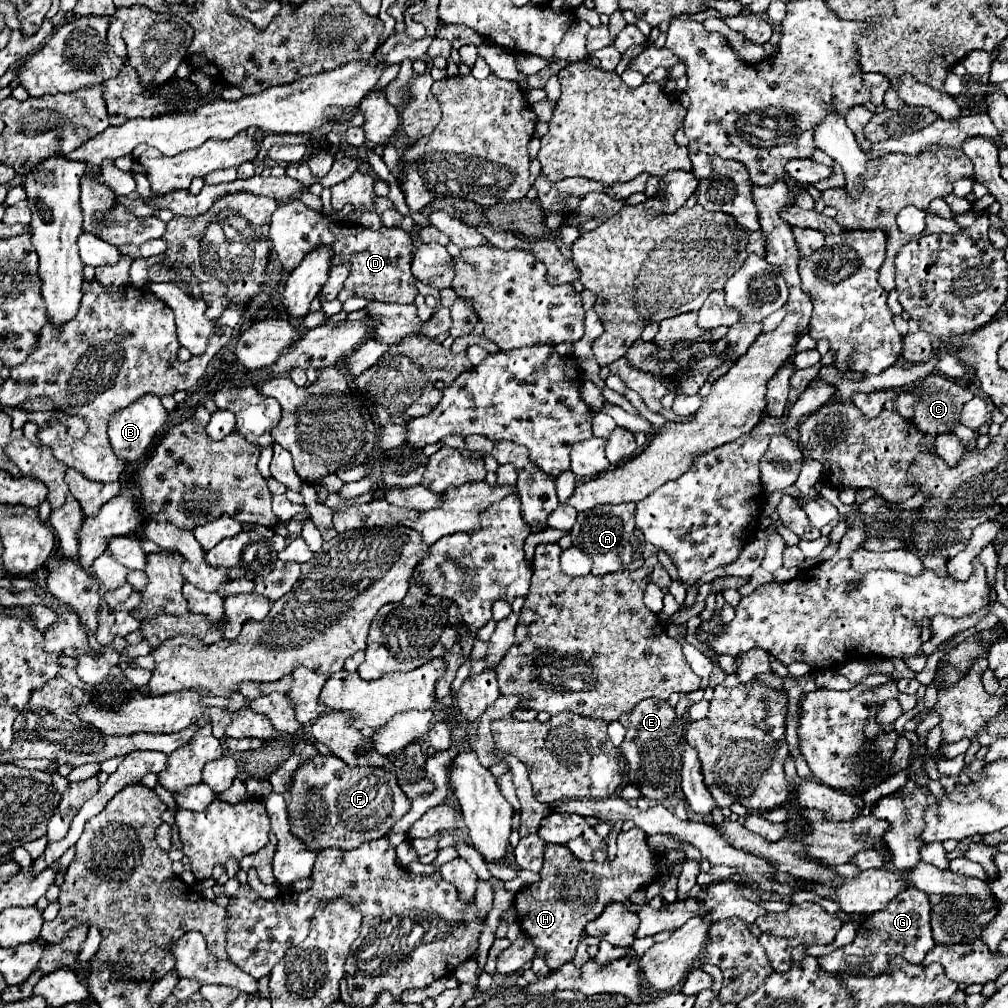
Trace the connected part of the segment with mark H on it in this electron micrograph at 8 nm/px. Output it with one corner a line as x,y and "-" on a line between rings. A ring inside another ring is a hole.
632,828
628,832
620,832
618,834
618,856
614,860
610,860
610,862
594,862
594,860
592,862
582,862
582,860
574,858
574,854
570,854
570,852
566,854
566,847
547,843
544,849
544,864
540,871
541,879
536,883
549,883
549,869
556,869
556,872
562,876
564,882
560,884
561,877
553,877
557,879
556,884
550,884
556,890
556,894
552,894
554,898
549,897
548,884
530,884
526,890
518,892
516,900
514,900
514,906
516,906
516,912
518,912
518,922
520,922
522,930
524,930
524,934
534,942
534,946
546,952
546,964
548,964
548,968
556,970
558,966
574,960
576,946
580,942
580,932
584,930
586,922
594,920
604,910
604,906
610,904
610,900
624,902
636,890
654,884
660,878
658,864
660,864
660,854
654,852
646,844
646,836
644,836
644,832
640,828

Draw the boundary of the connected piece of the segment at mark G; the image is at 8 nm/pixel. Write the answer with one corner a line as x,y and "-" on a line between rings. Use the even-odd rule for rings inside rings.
902,892
894,898
884,910
870,914
858,926
856,940
842,950
836,950
836,964
838,972
850,972
850,964
844,964
844,954
860,956
866,960
866,966
888,966
888,960
894,956
904,958
906,962
920,964
928,950
934,948
934,938
930,930
930,902
928,896
922,892

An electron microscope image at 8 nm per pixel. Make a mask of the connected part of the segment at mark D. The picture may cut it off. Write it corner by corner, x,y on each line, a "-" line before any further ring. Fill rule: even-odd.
292,200
288,204
278,206
278,210
272,214
270,242
286,270
294,270
298,262
306,256
306,252
318,248
320,244
328,244
334,248
332,264
352,264
350,276
344,282
344,286
350,288
356,296
398,304
410,304
416,298
418,290
414,286
414,276
410,272
412,236
406,234
402,228
380,228
380,232
374,232
360,224
344,226
340,222
330,222
326,214
310,210
300,200

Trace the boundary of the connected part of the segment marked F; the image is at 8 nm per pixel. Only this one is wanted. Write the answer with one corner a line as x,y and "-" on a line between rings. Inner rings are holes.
320,754
302,762
290,784
290,804
288,804
288,824
290,832
304,842
308,850
322,848
342,848
354,850
364,842
386,836
392,826
410,810
410,800
404,798
396,776
382,768
350,768
346,762
334,754
-
318,794
326,806
326,820
320,830
306,827
312,817
308,814
308,798

